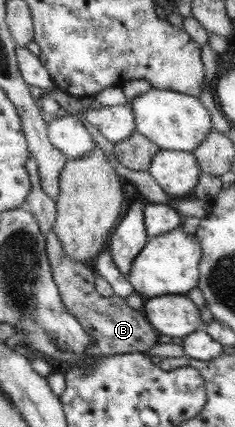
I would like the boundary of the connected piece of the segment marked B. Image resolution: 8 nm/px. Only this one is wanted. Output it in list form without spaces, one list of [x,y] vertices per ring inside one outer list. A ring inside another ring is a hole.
[[[50,230],[45,238],[52,276],[59,289],[62,303],[90,336],[91,342],[85,352],[90,357],[134,352],[150,355],[148,351],[159,344],[159,333],[147,320],[142,309],[136,310],[128,306],[126,300],[116,294],[110,297],[101,296],[95,288],[96,273],[94,269],[70,259],[64,253],[62,244],[53,230]]]

